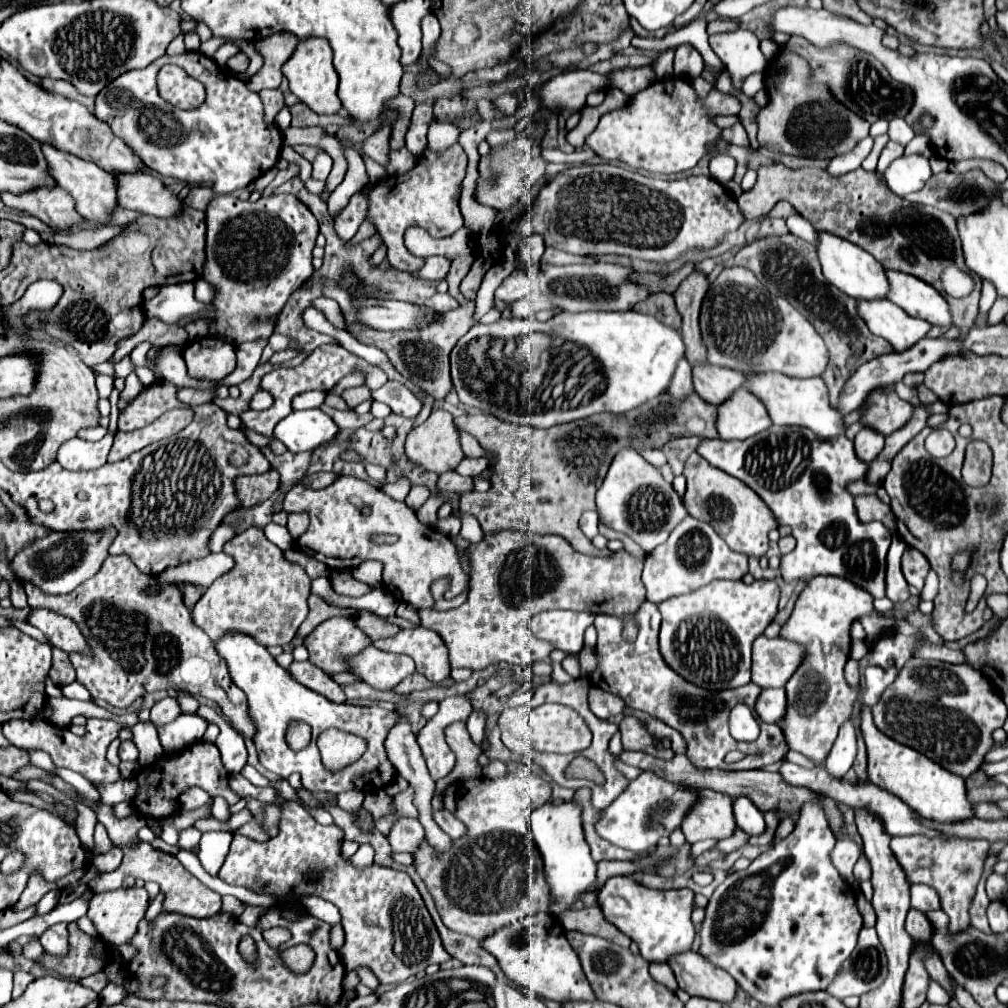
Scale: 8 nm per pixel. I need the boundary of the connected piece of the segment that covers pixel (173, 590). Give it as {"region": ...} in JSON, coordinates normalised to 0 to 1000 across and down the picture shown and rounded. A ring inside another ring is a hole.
{"region":[[[122,549],[106,553],[98,568],[80,578],[72,588],[49,590],[31,576],[25,576],[23,584],[29,600],[47,602],[33,604],[27,616],[41,624],[51,640],[68,648],[76,676],[92,688],[92,693],[102,693],[112,701],[124,703],[146,686],[174,682],[174,686],[186,686],[213,695],[235,725],[247,733],[251,731],[243,688],[227,676],[223,656],[215,652],[205,628],[191,618],[189,606],[182,598],[182,588],[172,578],[158,578],[154,572],[142,570],[130,553]],[[148,582],[158,582],[160,588],[146,588]],[[80,628],[86,634],[88,650],[70,648],[84,642]]]}

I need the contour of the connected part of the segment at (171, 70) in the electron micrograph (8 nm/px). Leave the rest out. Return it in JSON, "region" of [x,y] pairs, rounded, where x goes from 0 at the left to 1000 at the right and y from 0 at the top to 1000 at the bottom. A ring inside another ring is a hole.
{"region":[[[164,64],[156,76],[158,92],[168,98],[170,104],[191,108],[193,104],[199,104],[203,100],[203,88],[197,80],[191,80],[180,66],[176,64]]]}

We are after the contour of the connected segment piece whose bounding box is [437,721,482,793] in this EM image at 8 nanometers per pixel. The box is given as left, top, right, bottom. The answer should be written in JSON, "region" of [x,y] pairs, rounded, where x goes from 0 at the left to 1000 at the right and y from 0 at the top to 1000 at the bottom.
{"region":[[[453,715],[447,717],[441,723],[443,729],[443,737],[447,741],[447,745],[453,749],[453,759],[451,763],[441,771],[434,775],[434,785],[439,787],[443,779],[447,779],[453,773],[466,773],[478,770],[478,761],[474,757],[474,751],[477,749],[477,739],[469,737],[461,717]]]}

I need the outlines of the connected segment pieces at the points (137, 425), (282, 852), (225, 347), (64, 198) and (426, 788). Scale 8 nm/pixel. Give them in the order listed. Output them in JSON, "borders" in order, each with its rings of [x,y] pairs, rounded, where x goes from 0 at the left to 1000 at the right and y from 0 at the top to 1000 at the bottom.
{"borders":[[[[160,378],[154,382],[144,384],[138,394],[117,413],[117,426],[126,427],[140,426],[156,416],[156,408],[170,408],[176,404],[182,404],[180,398],[174,394],[176,384],[168,378]]],[[[283,793],[277,803],[279,814],[275,830],[253,836],[247,830],[233,828],[229,844],[215,866],[217,872],[227,878],[259,882],[271,890],[316,888],[328,894],[338,906],[338,920],[342,924],[342,936],[336,943],[342,961],[344,955],[358,955],[370,963],[378,977],[400,975],[416,963],[422,963],[424,957],[447,951],[404,866],[376,858],[356,864],[336,844],[340,822],[316,818],[295,795]]],[[[197,336],[184,344],[182,356],[186,358],[188,372],[197,372],[203,376],[221,376],[233,364],[233,344],[217,336]]],[[[37,186],[19,193],[3,189],[1,197],[7,205],[35,213],[57,229],[78,223],[82,219],[82,215],[74,209],[72,195],[68,195],[68,191],[61,186]]],[[[396,707],[396,715],[394,715],[392,721],[386,725],[386,729],[384,729],[384,733],[382,733],[382,743],[384,743],[384,751],[386,751],[386,755],[390,757],[390,761],[394,763],[394,767],[396,767],[398,771],[402,771],[402,773],[412,781],[412,795],[410,795],[410,797],[412,797],[414,803],[416,803],[416,814],[418,814],[420,820],[422,820],[422,830],[424,830],[424,834],[426,834],[436,846],[441,844],[441,842],[445,842],[447,830],[441,828],[441,826],[438,824],[438,820],[434,820],[432,814],[430,814],[430,811],[428,811],[428,791],[430,791],[432,775],[428,773],[428,769],[426,769],[426,765],[424,765],[422,753],[420,753],[418,743],[416,743],[416,739],[414,739],[414,735],[412,735],[412,727],[408,725],[408,715],[406,715],[400,707]]]]}

